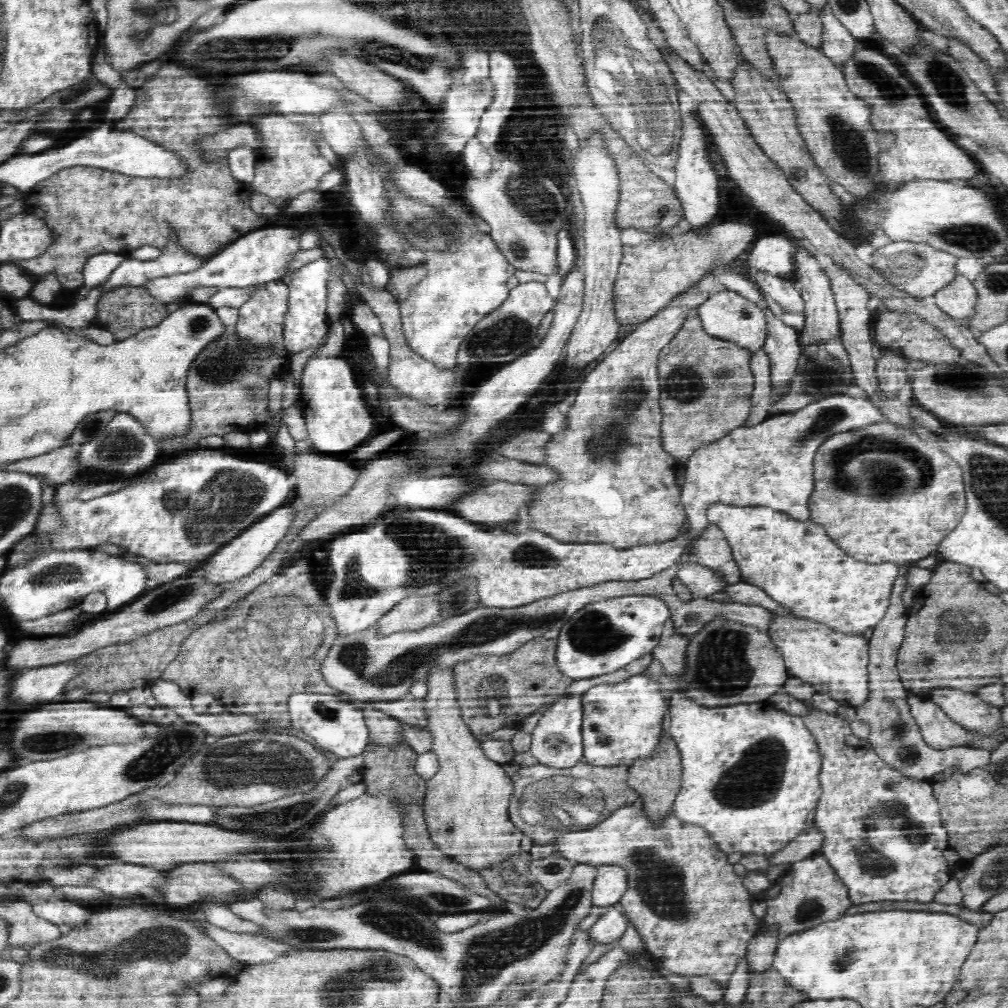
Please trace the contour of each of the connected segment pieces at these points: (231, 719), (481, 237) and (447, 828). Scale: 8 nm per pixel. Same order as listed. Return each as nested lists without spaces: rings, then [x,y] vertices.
[[[200,714],[198,726],[214,736],[230,736],[230,734],[242,734],[246,730],[264,728],[258,724],[252,716],[234,716],[234,714]]]
[[[476,233],[454,252],[428,252],[428,276],[399,306],[403,336],[412,350],[437,368],[455,368],[459,346],[486,314],[508,296],[506,280],[516,271],[490,234]]]
[[[434,668],[427,676],[427,694],[423,699],[426,711],[427,726],[434,744],[432,750],[438,755],[440,768],[434,776],[426,781],[423,813],[430,838],[446,852],[446,856],[454,856],[458,864],[466,864],[466,868],[474,868],[476,872],[486,870],[494,864],[504,862],[506,858],[516,854],[520,848],[522,831],[509,819],[509,804],[513,795],[513,780],[506,775],[502,764],[490,760],[481,749],[481,743],[474,737],[461,717],[460,702],[454,687],[453,668]]]

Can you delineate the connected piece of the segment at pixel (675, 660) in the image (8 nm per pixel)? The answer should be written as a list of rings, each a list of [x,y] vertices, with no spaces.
[[[669,619],[665,623],[657,647],[650,653],[661,662],[666,675],[682,676],[682,668],[686,668],[686,648],[689,642],[689,637],[676,633],[673,622]]]

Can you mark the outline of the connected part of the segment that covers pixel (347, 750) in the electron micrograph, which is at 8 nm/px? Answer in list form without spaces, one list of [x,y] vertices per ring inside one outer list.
[[[302,692],[290,696],[288,706],[292,714],[292,726],[312,736],[316,740],[314,743],[333,752],[338,760],[363,753],[369,744],[369,728],[366,726],[364,713],[360,708],[342,702],[338,696]]]

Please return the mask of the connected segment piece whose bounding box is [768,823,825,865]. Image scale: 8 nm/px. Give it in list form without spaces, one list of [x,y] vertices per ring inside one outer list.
[[[812,823],[812,827],[807,831],[802,830],[794,840],[791,840],[780,850],[768,856],[768,861],[771,865],[775,864],[792,864],[800,860],[804,860],[820,850],[821,842],[825,839],[817,828],[816,824]]]

